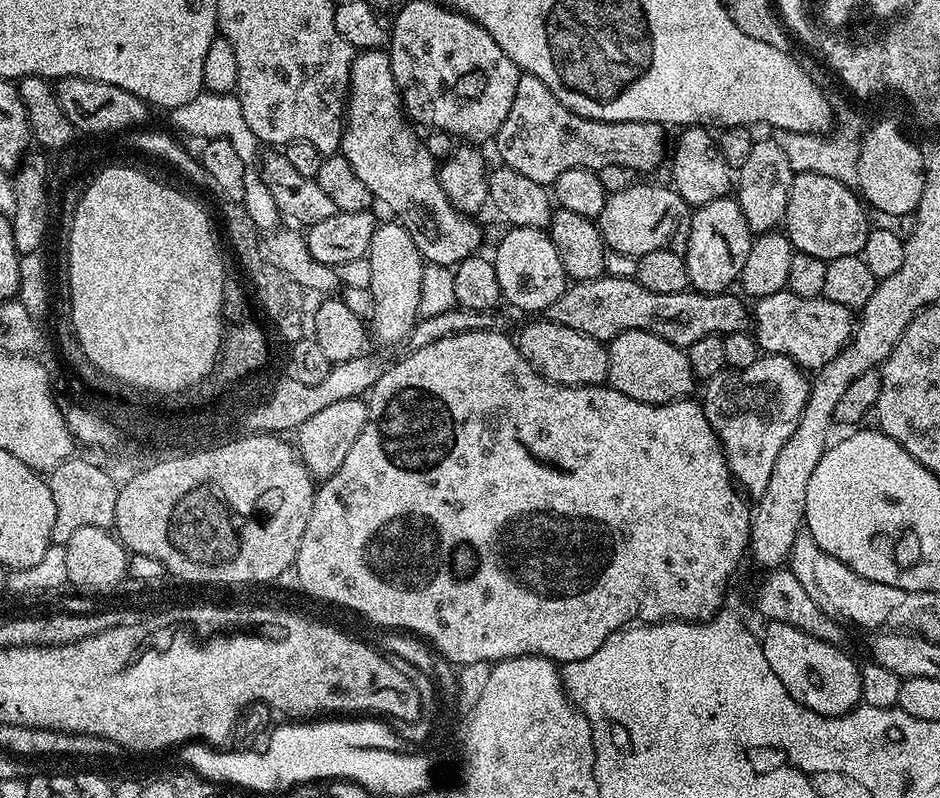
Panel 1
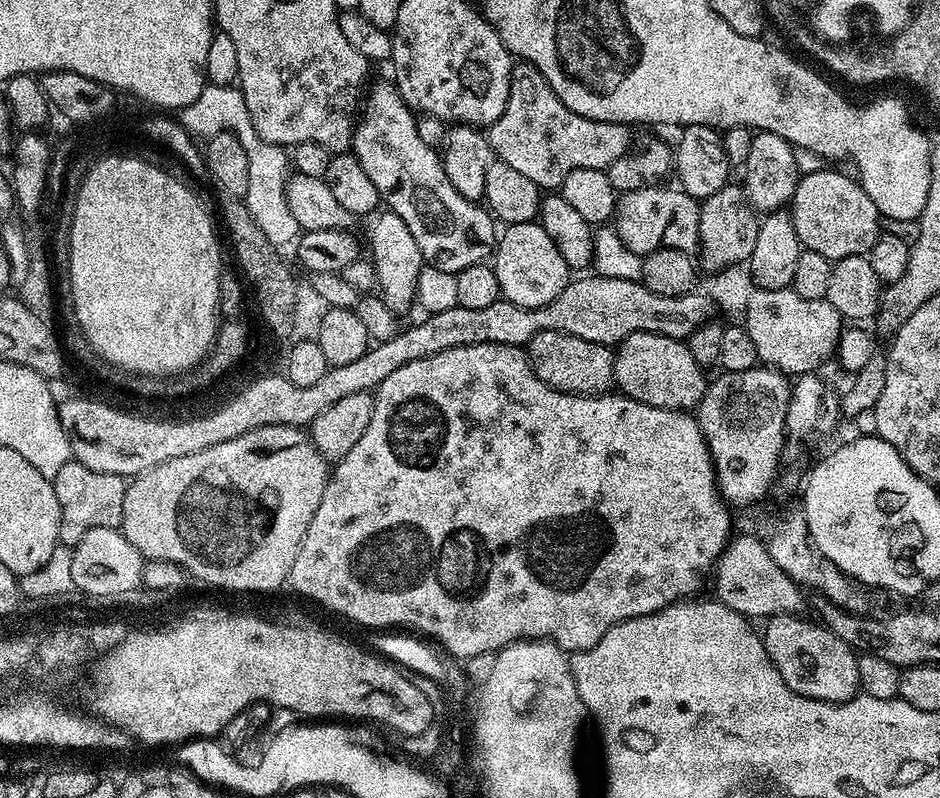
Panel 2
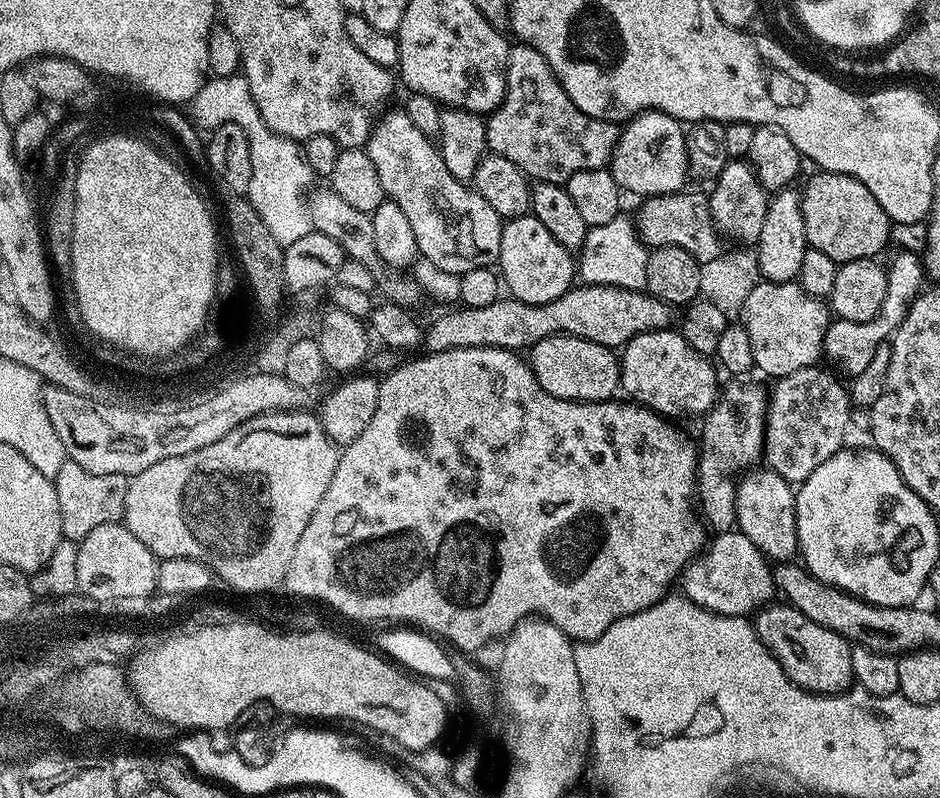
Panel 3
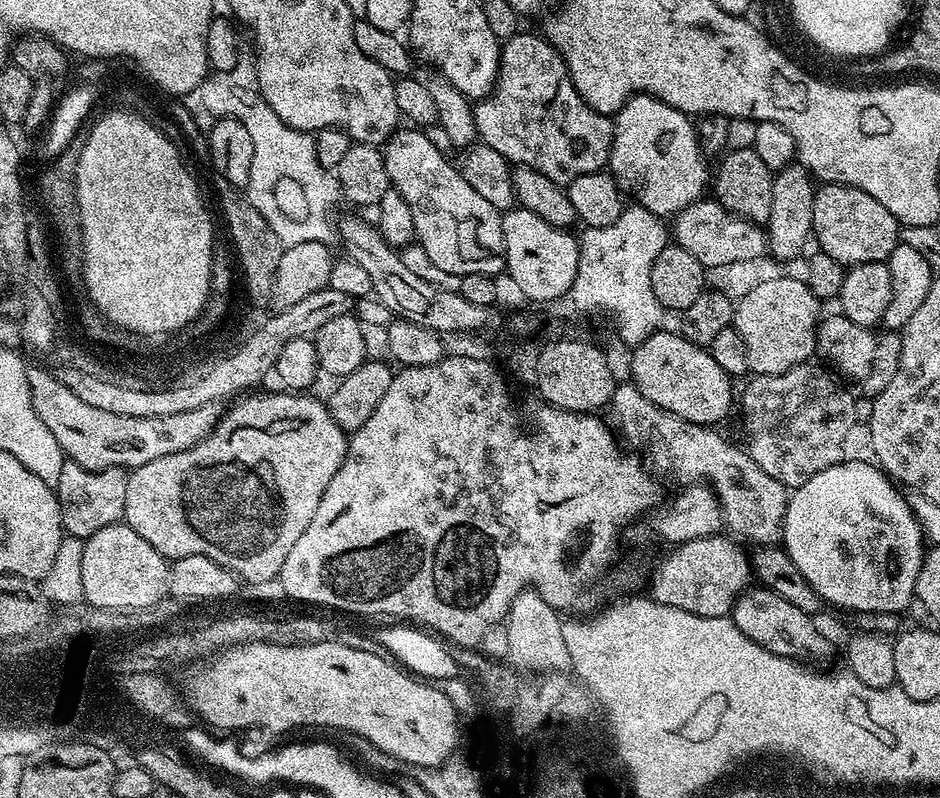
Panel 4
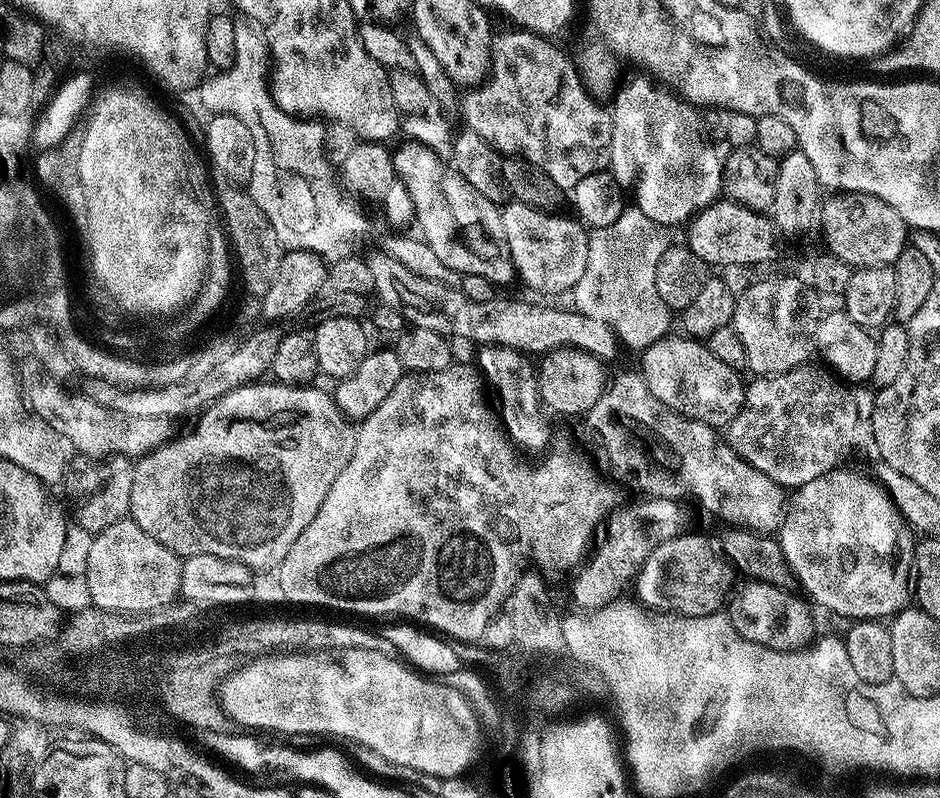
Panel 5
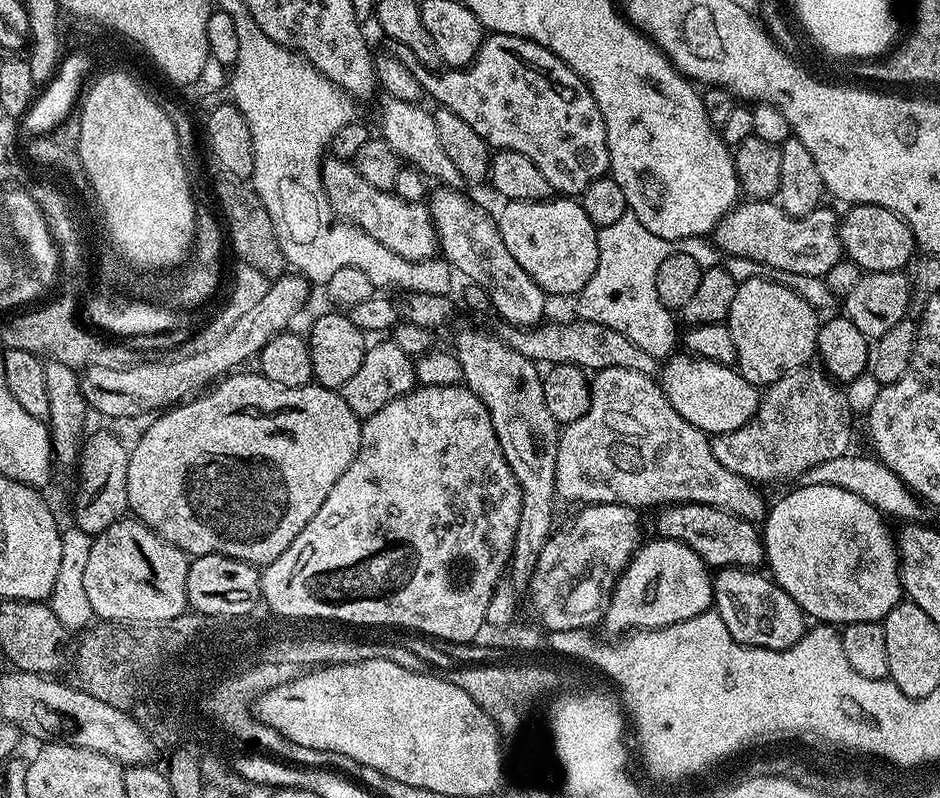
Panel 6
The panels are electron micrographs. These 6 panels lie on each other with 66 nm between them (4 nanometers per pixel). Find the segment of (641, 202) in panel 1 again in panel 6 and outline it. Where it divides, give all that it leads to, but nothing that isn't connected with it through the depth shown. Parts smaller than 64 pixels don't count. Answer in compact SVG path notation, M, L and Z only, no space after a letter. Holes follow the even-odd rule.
M748 198L737 203L720 219L710 234L710 240L725 257L753 259L755 263L763 264L765 269L773 268L772 272L776 274L790 271L823 277L830 266L837 264L844 256L840 220L827 206L815 208L805 216L791 216L775 199Z

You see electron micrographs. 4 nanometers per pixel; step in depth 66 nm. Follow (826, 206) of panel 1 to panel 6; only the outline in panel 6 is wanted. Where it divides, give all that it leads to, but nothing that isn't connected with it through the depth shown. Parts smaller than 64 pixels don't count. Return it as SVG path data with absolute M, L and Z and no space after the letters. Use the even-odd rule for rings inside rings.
M854 204L840 220L844 256L854 261L864 272L898 272L907 269L912 251L917 251L912 228L898 214L877 204Z

